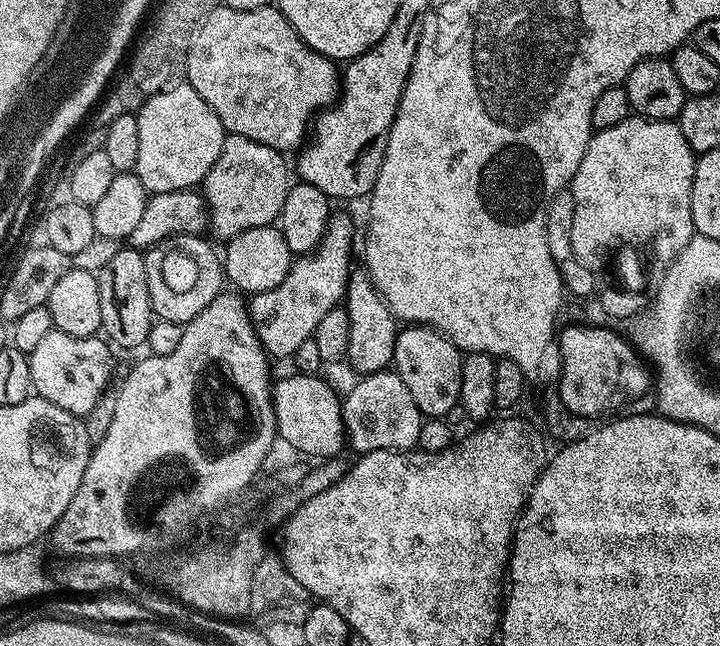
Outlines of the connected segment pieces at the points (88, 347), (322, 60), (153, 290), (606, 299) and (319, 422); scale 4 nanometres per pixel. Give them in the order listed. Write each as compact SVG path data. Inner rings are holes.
M55 330L46 334L46 338L41 338L38 346L27 353L35 395L46 402L54 402L54 406L62 406L62 410L70 414L81 418L87 416L90 410L94 410L98 398L109 391L111 384L108 383L112 380L111 351L113 349L99 335L74 338Z
M219 6L203 20L192 36L192 45L188 48L186 83L194 90L198 90L198 94L204 99L206 106L210 106L210 110L214 110L214 114L218 114L225 133L250 138L250 142L262 142L262 146L270 146L274 150L288 154L291 153L291 148L293 150L299 149L305 143L310 132L310 125L317 113L337 99L342 87L342 76L333 61L328 60L322 54L318 54L310 46L306 46L306 42L302 42L302 38L294 30L294 26L290 26L287 18L281 14L279 7L269 6L258 10L248 10L247 8Z
M203 235L171 236L144 252L150 302L159 319L186 325L202 314L202 310L206 310L225 287L221 257L204 239Z
M632 114L618 122L618 126L601 128L592 133L586 154L582 154L582 162L570 185L574 194L570 246L578 263L594 274L598 301L616 320L624 320L649 307L650 293L664 279L670 262L678 258L694 234L690 198L696 157L697 153L687 144L676 120L646 120Z
M296 372L290 377L277 379L272 386L272 405L276 419L276 435L285 440L296 452L304 456L320 456L316 458L336 458L345 451L346 437L344 434L344 409L341 397L323 380L323 375Z

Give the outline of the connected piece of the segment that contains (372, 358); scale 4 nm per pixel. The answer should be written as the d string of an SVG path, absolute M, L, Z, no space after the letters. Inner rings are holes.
M353 270L348 276L348 289L344 292L342 305L349 314L349 344L346 363L356 371L357 377L385 371L392 364L398 321L386 302L373 286L367 271Z

